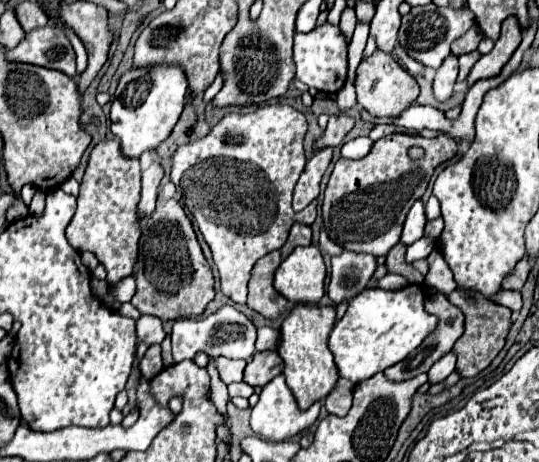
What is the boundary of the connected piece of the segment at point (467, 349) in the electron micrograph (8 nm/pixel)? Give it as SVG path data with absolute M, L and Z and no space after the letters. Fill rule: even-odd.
M458 289L448 299L456 307L460 307L462 313L466 315L464 335L456 341L456 347L454 347L454 355L458 359L456 371L460 373L460 377L474 377L480 371L484 371L492 363L492 359L502 351L506 337L510 333L510 327L512 327L512 311L508 307L488 303L486 299L480 299L480 295L474 295L474 297L464 295ZM474 355L476 355L476 361L474 361Z

